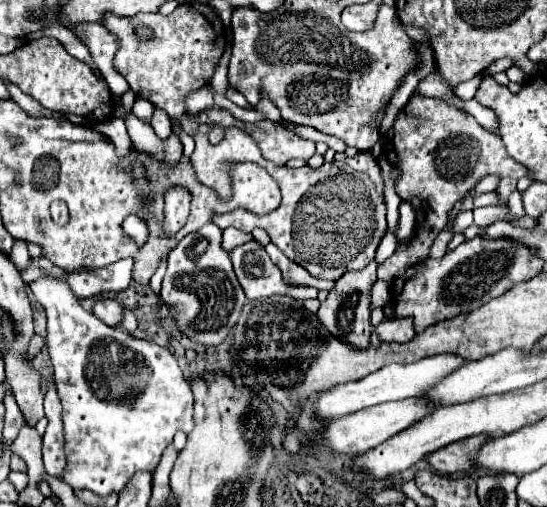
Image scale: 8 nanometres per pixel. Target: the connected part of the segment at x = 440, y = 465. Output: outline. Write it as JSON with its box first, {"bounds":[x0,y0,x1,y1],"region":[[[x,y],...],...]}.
{"bounds":[425,435,489,475],"region":[[[477,435],[477,437],[465,437],[461,441],[449,443],[425,457],[425,461],[441,475],[445,473],[457,473],[457,471],[469,471],[473,467],[471,455],[485,443],[489,435]]]}

